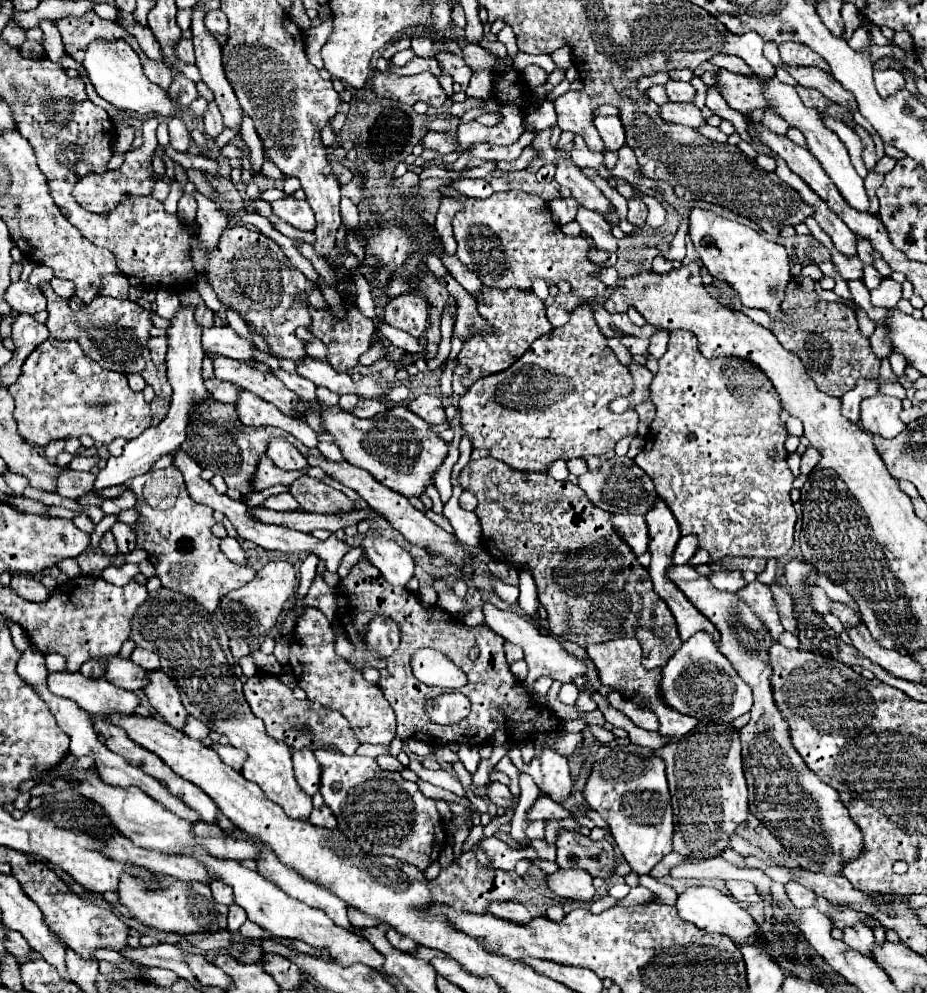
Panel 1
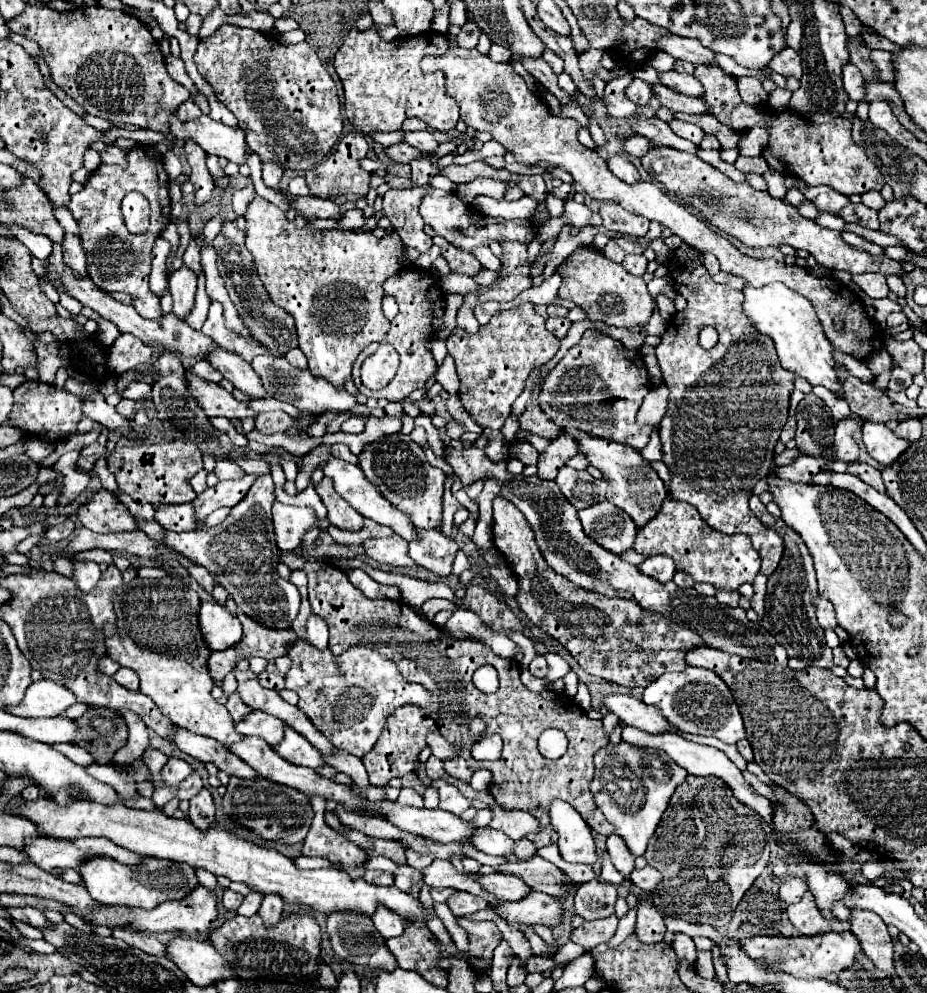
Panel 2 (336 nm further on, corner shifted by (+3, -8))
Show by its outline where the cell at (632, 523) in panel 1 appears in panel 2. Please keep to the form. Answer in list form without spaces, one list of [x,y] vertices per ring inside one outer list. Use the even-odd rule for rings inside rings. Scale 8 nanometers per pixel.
[[[609,501],[579,511],[583,531],[607,551],[621,555],[633,547],[637,529],[633,519]]]

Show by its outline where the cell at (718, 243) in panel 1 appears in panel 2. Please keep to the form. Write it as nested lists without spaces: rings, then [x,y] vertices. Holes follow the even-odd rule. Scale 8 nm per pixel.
[[[781,283],[765,285],[761,289],[753,289],[747,285],[743,293],[745,293],[745,301],[743,301],[745,315],[753,321],[757,331],[763,331],[773,339],[783,369],[797,373],[799,377],[807,379],[811,385],[823,385],[827,389],[839,391],[841,385],[837,385],[837,373],[833,371],[837,367],[831,355],[833,347],[823,335],[813,305],[803,295],[797,295],[793,289]]]

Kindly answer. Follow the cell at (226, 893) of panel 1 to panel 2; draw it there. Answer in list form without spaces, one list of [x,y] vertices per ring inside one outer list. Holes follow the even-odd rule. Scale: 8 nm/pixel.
[[[225,889],[223,899],[221,899],[221,903],[223,903],[223,907],[225,907],[227,911],[237,911],[237,907],[241,905],[241,901],[243,901],[243,895],[233,893],[231,889]]]

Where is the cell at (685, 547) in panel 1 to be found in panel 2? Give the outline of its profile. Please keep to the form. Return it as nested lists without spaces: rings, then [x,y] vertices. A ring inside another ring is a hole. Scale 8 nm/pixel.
[[[653,555],[639,565],[639,571],[643,571],[645,575],[651,575],[653,579],[659,579],[661,583],[667,583],[675,575],[675,563],[665,555]]]

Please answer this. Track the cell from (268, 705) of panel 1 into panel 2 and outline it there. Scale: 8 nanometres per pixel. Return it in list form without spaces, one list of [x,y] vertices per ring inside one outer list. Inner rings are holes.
[[[235,691],[233,695],[229,695],[229,699],[227,699],[225,707],[229,709],[229,713],[233,715],[233,719],[235,719],[235,721],[241,721],[241,719],[245,719],[245,715],[253,713],[253,709],[251,709],[249,705],[245,705],[245,703],[243,703],[243,699],[239,697],[239,693],[237,693],[237,691]]]

